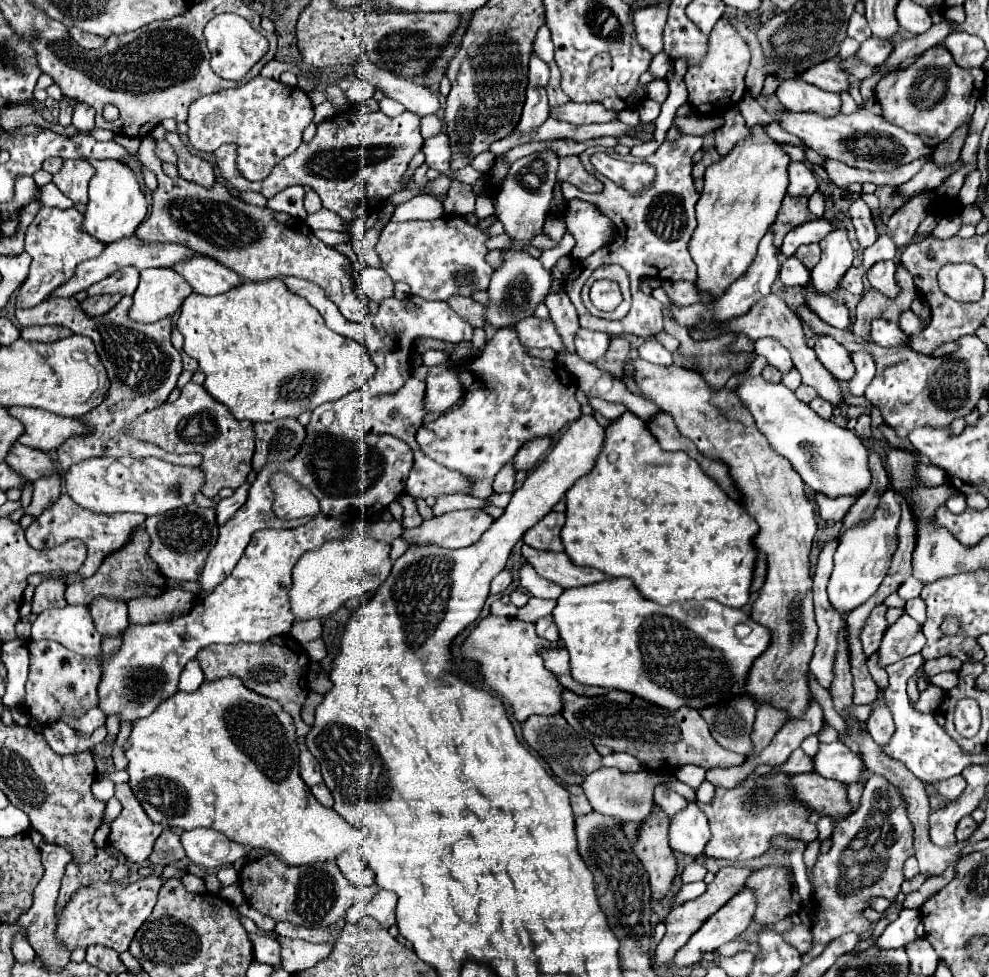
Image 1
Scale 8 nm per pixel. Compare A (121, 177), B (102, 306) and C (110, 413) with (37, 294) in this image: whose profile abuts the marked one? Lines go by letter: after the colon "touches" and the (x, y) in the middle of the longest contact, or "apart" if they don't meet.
A: touches (89, 233)
B: apart
C: touches (32, 307)

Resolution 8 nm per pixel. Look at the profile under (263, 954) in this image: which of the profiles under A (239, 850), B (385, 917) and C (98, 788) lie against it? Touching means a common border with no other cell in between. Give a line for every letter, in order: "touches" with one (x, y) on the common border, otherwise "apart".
A: apart
B: apart
C: apart

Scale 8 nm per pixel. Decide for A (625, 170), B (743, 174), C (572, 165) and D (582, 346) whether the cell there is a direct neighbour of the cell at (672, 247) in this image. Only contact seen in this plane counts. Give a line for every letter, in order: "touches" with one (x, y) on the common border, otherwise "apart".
A: touches (652, 180)
B: touches (690, 240)
C: touches (590, 173)
D: touches (596, 330)

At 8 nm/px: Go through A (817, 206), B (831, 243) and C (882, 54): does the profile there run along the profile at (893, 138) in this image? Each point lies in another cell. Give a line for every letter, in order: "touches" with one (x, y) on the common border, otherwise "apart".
A: apart
B: apart
C: apart

